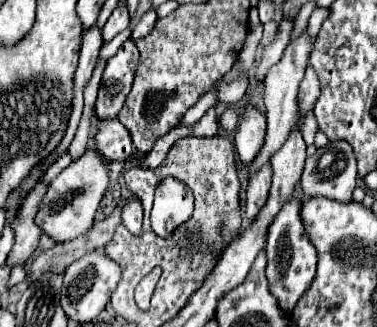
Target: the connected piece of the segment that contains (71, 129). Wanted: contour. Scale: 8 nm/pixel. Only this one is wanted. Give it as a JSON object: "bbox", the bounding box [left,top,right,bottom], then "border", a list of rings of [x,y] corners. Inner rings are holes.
{"bbox":[57,23,103,153],"border":[[[95,23],[91,27],[91,31],[85,31],[83,35],[83,45],[81,45],[81,59],[79,59],[79,69],[75,73],[75,99],[73,99],[73,113],[71,113],[71,119],[69,119],[69,127],[67,127],[67,133],[63,137],[63,141],[59,143],[57,151],[63,153],[69,143],[73,141],[73,135],[77,131],[77,125],[79,125],[79,119],[81,119],[81,111],[83,111],[83,87],[85,83],[89,81],[93,69],[95,69],[95,63],[97,63],[97,57],[99,57],[99,51],[103,47],[103,35],[101,35],[101,27]]]}

